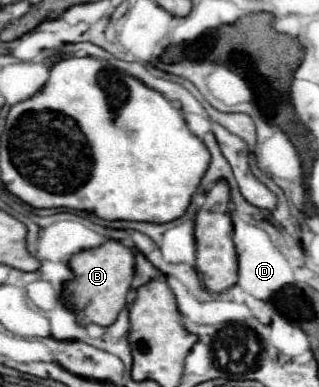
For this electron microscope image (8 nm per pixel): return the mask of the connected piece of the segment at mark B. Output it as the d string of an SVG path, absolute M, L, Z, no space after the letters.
M107 240L97 250L83 250L75 254L69 262L73 270L73 280L63 284L61 300L65 308L77 314L77 322L87 324L99 324L99 326L111 326L119 312L125 306L127 292L131 288L133 272L135 272L135 256L129 248L125 248L117 240Z

